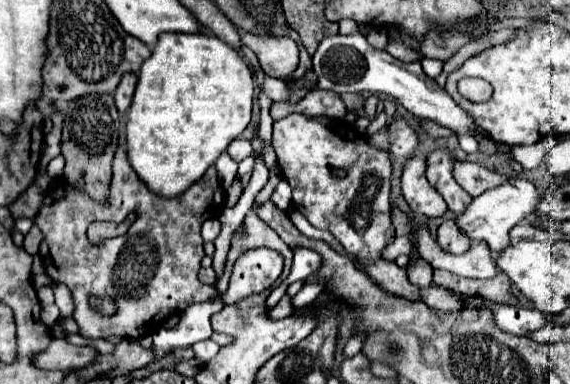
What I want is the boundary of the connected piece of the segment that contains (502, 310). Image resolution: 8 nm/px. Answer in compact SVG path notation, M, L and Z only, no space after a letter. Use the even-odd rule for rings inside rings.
M290 114L274 122L272 140L278 154L280 176L292 186L292 208L306 216L306 220L314 228L330 230L334 238L344 246L344 250L356 256L364 272L384 290L410 300L414 298L428 302L436 310L462 310L464 304L478 308L478 304L482 304L482 308L488 308L496 314L496 324L504 328L504 332L512 332L516 336L526 336L526 332L548 324L548 318L544 318L542 312L536 310L518 310L504 304L492 304L488 300L470 298L438 286L412 286L404 268L398 268L394 262L380 258L382 248L394 240L394 226L390 220L391 160L386 150L368 144L364 134L360 134L354 126L346 124L344 120ZM334 170L344 170L346 176L338 178ZM328 214L334 214L336 222L332 222Z

